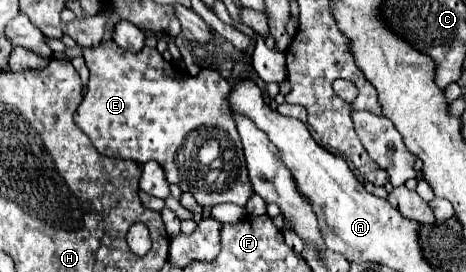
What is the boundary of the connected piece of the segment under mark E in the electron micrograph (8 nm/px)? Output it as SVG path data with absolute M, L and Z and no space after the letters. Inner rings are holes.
M103 40L97 48L85 48L83 58L91 76L83 102L75 112L75 124L89 136L101 154L133 160L137 164L145 164L149 160L159 162L165 170L167 182L177 184L183 192L189 192L203 208L221 202L231 202L237 206L245 206L249 202L253 196L253 186L247 176L243 146L227 100L233 86L217 70L203 68L197 76L189 76L167 62L155 48L145 46L141 52L133 54L121 50L113 40ZM207 140L219 142L219 156L209 166L203 166L199 162L199 150Z

